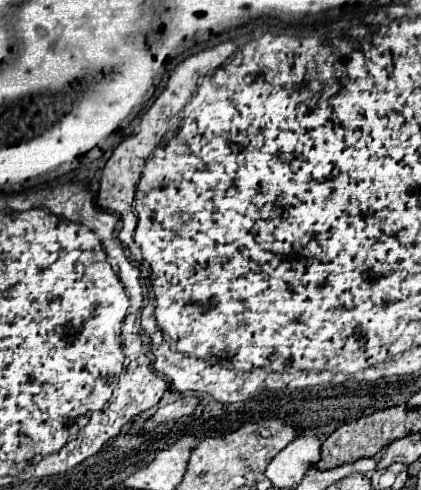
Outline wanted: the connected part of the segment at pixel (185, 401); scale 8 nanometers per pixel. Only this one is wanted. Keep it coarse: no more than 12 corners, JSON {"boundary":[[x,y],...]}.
{"boundary":[[196,396],[158,408],[144,422],[144,430],[154,430],[160,422],[168,422],[194,412]]}

